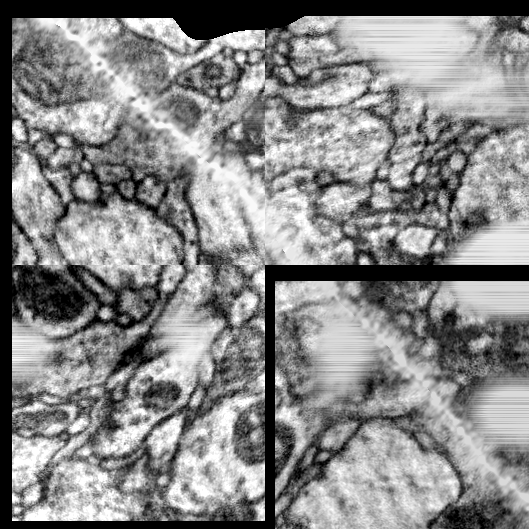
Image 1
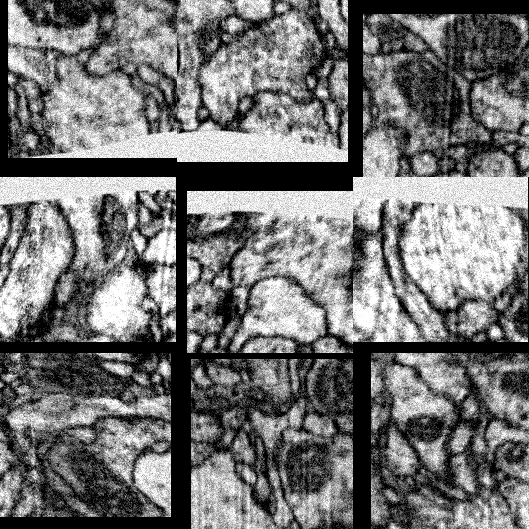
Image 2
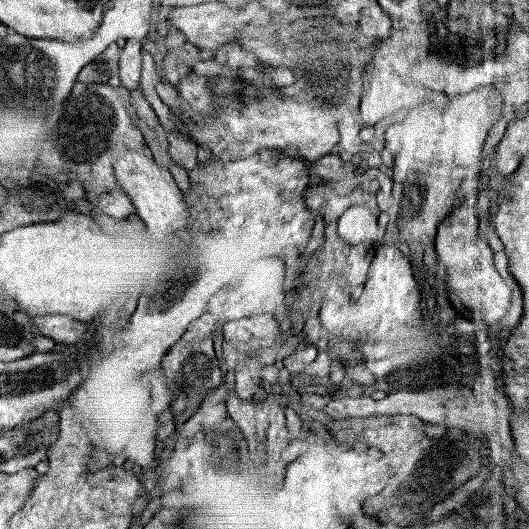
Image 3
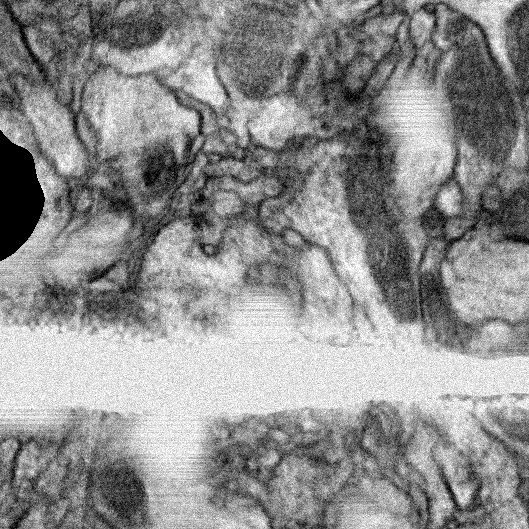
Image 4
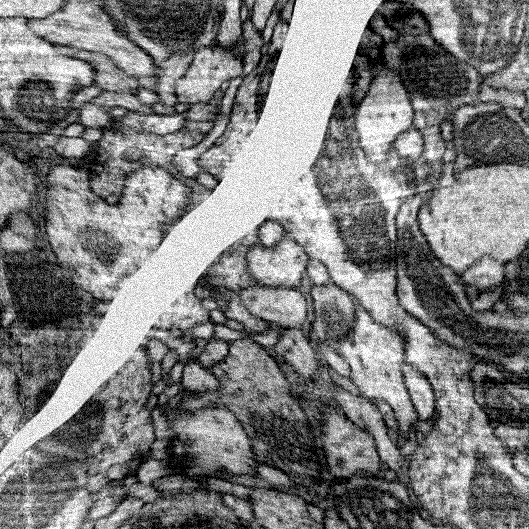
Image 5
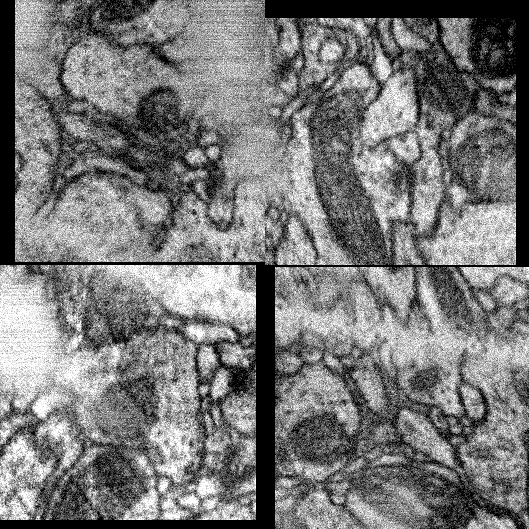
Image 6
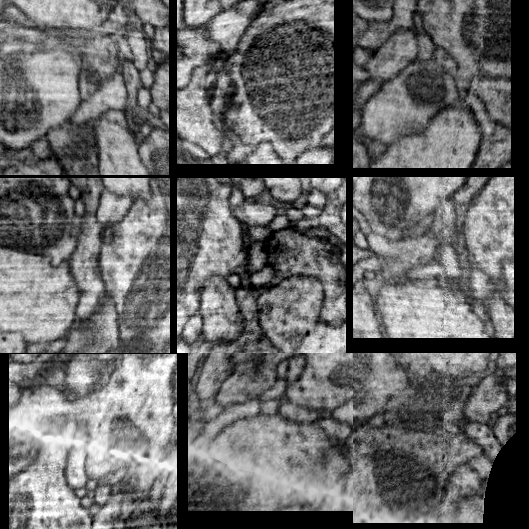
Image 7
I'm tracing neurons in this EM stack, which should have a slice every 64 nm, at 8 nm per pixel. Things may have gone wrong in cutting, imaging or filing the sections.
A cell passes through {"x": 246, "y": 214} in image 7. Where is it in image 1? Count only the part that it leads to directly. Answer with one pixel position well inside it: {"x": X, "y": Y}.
{"x": 381, "y": 200}

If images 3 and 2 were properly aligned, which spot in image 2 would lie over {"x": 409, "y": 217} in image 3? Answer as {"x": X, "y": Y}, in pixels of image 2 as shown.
{"x": 110, "y": 232}

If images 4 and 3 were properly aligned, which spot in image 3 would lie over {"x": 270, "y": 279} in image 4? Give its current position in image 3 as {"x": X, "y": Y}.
{"x": 301, "y": 306}

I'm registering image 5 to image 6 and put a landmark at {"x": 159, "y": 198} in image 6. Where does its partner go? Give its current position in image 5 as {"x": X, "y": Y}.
{"x": 33, "y": 172}

